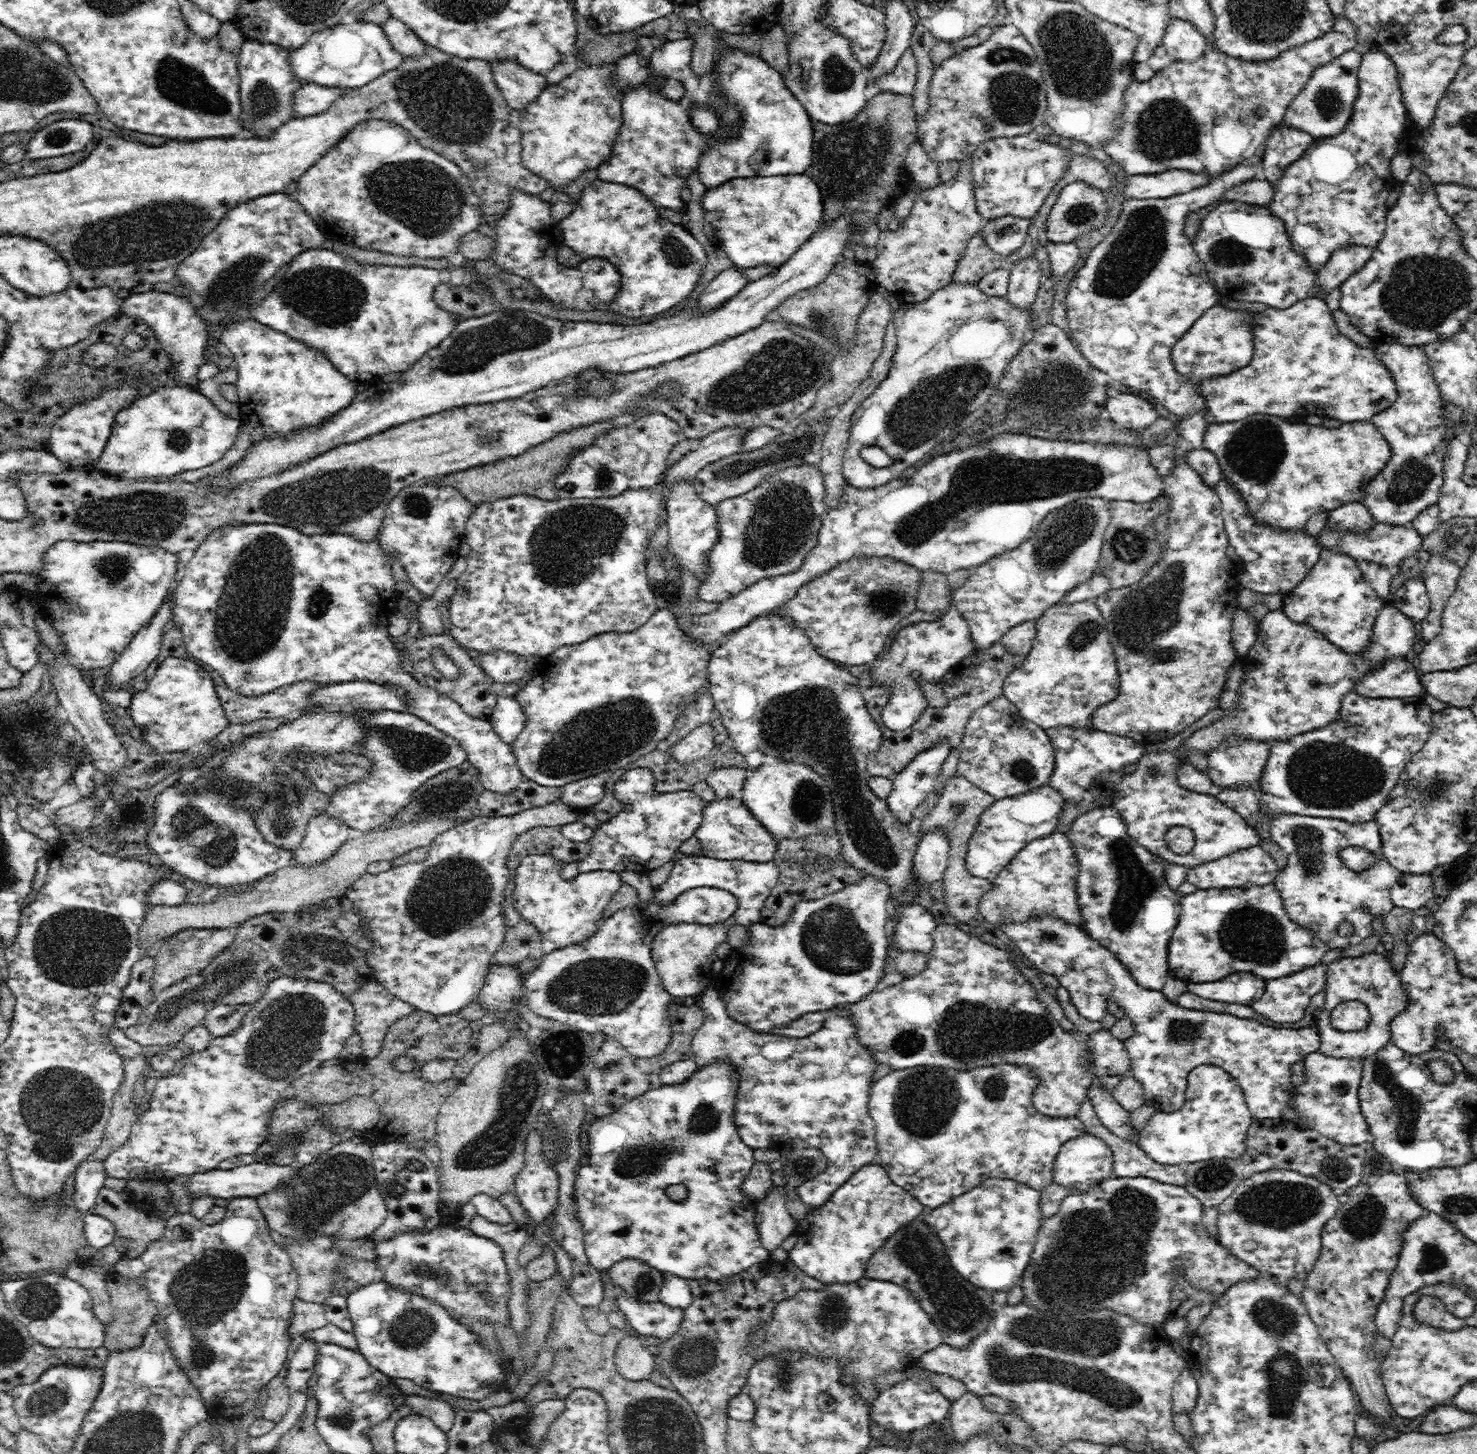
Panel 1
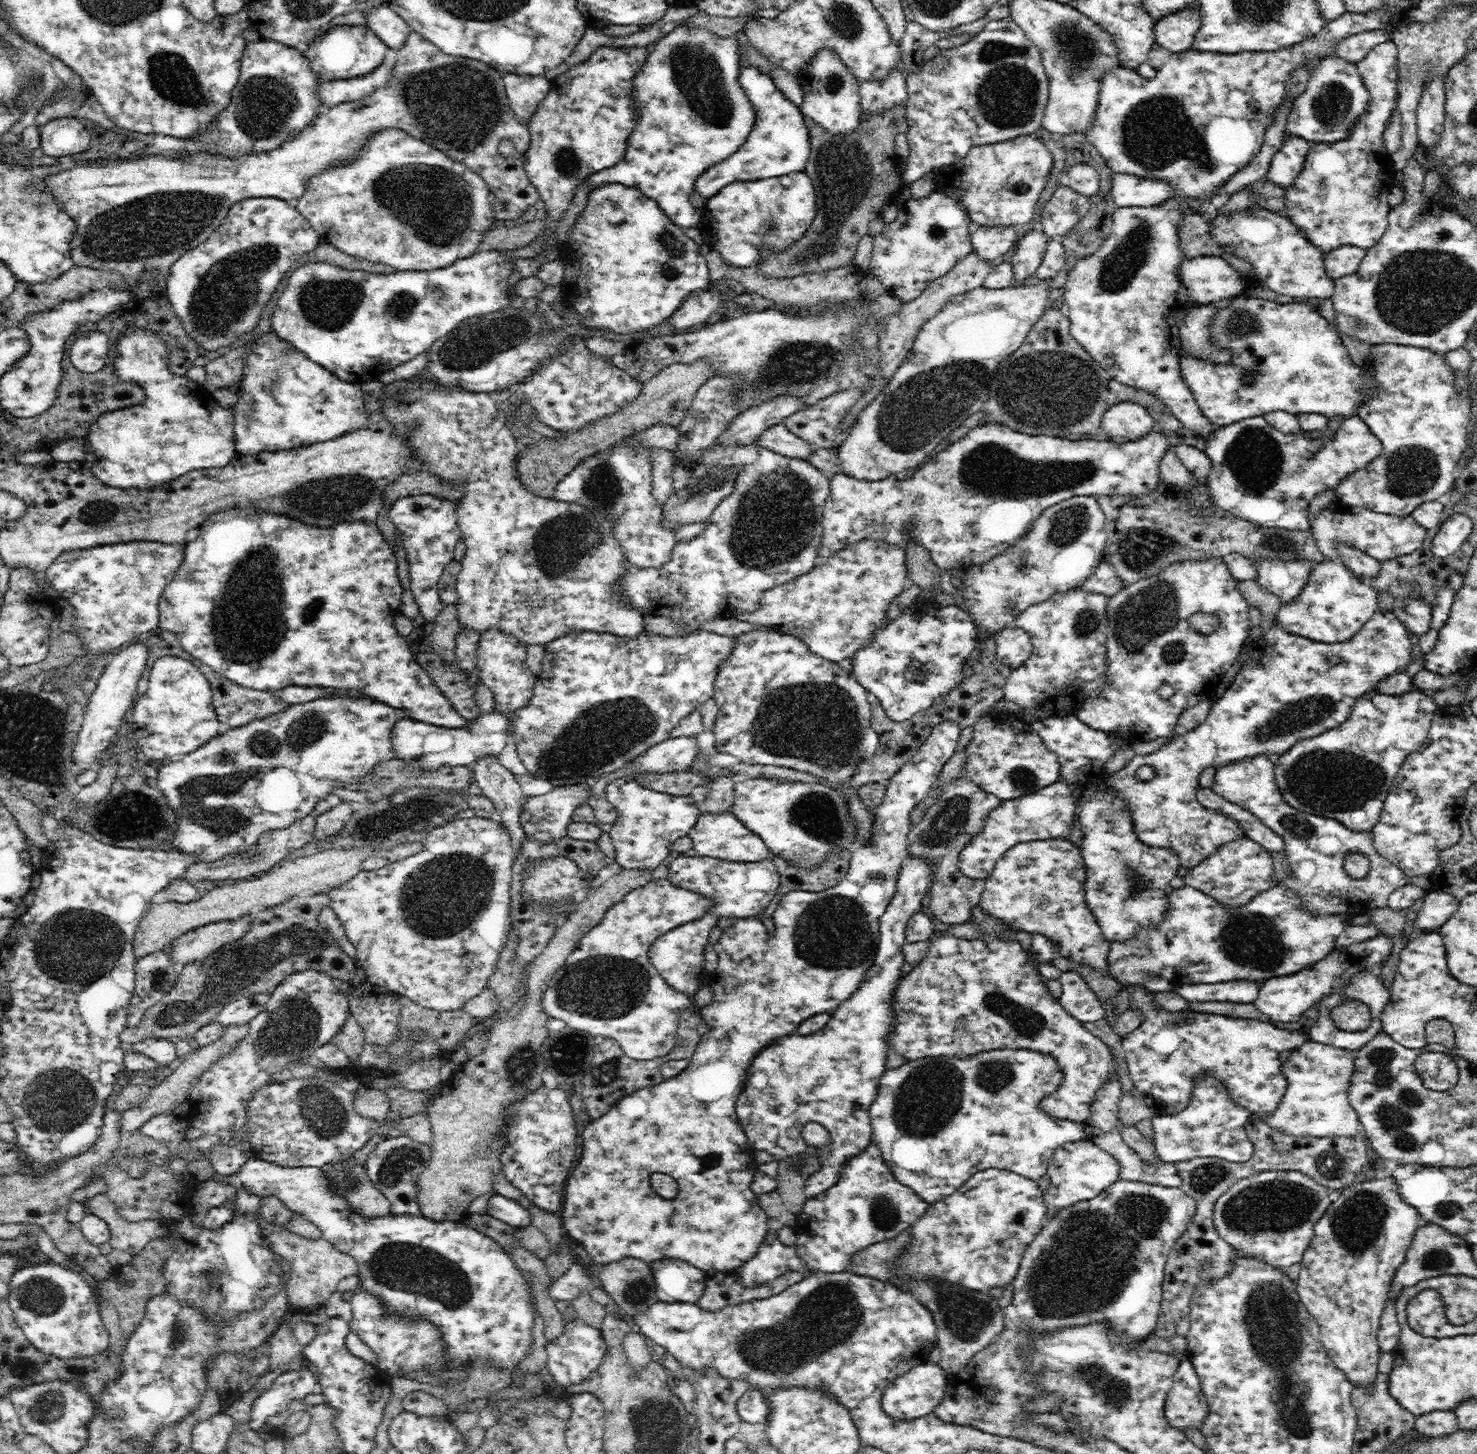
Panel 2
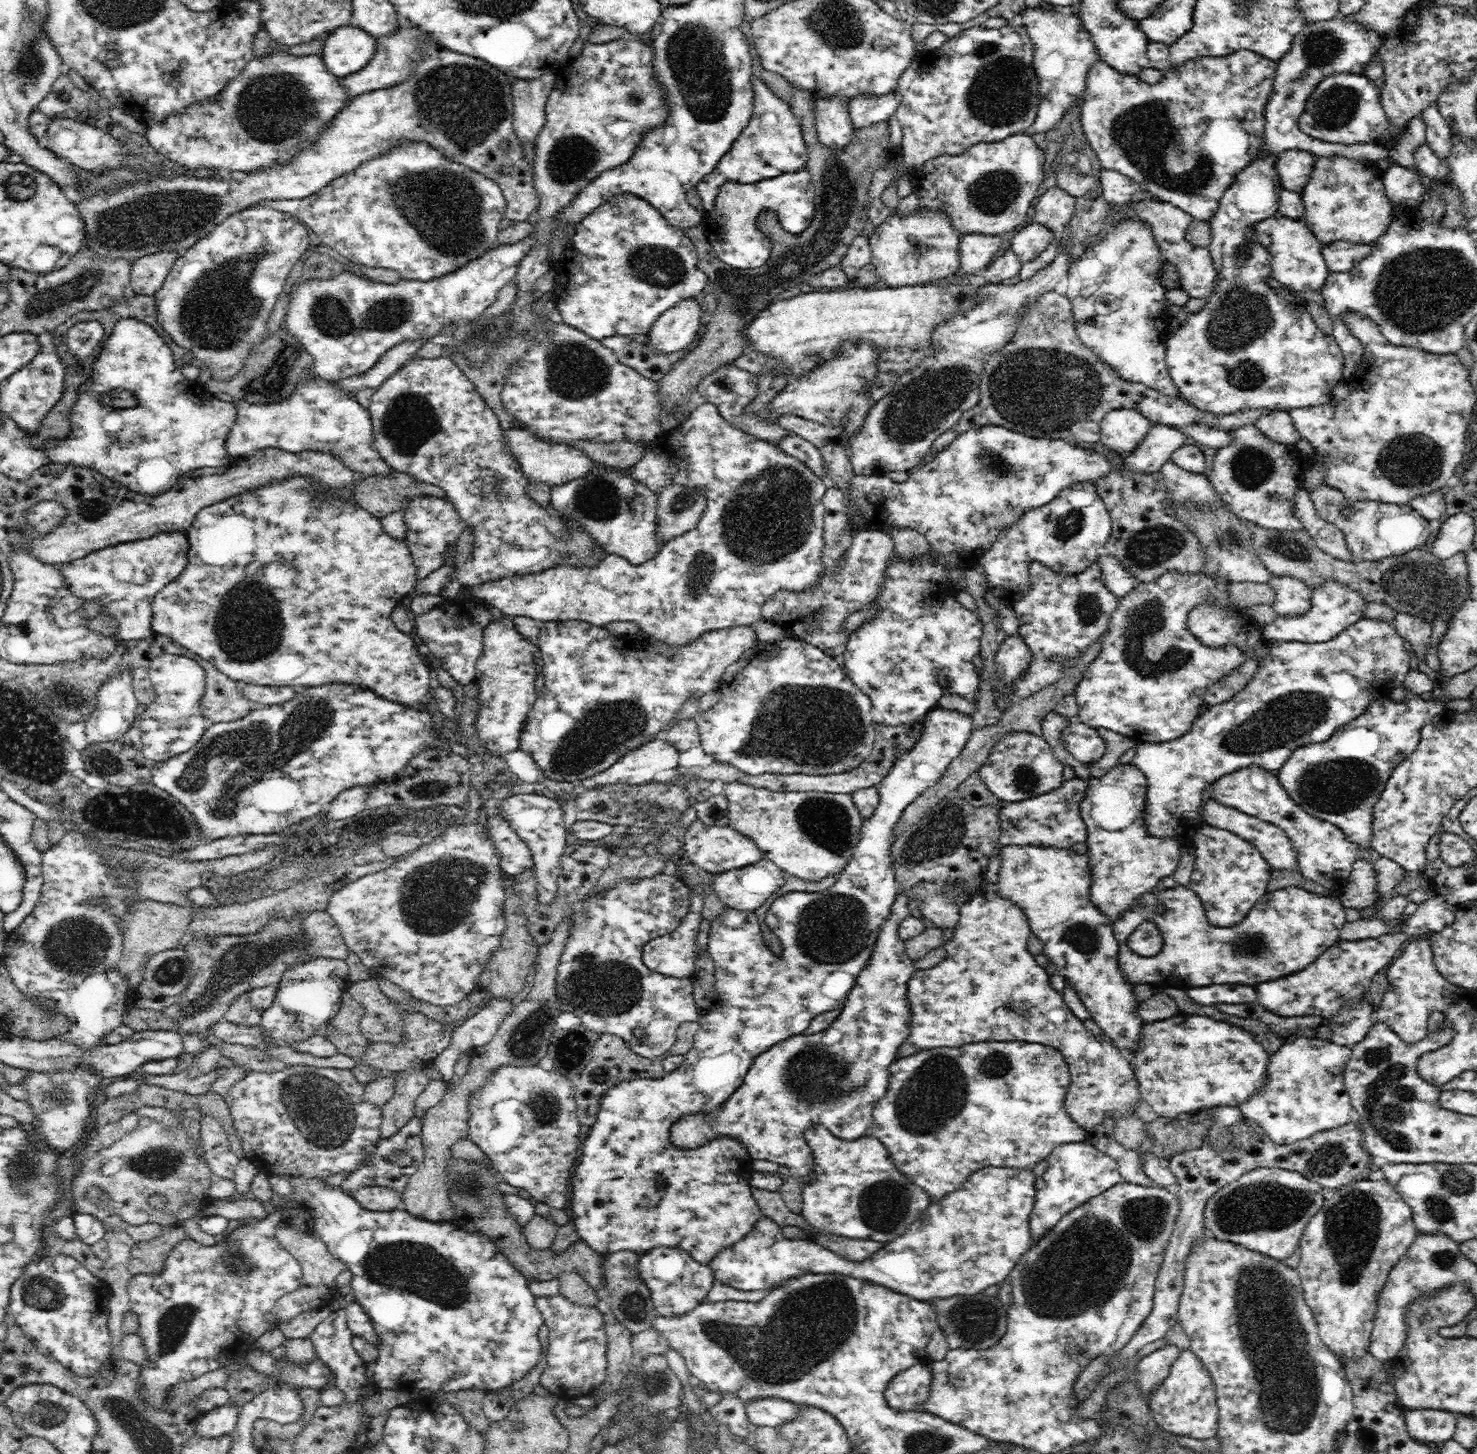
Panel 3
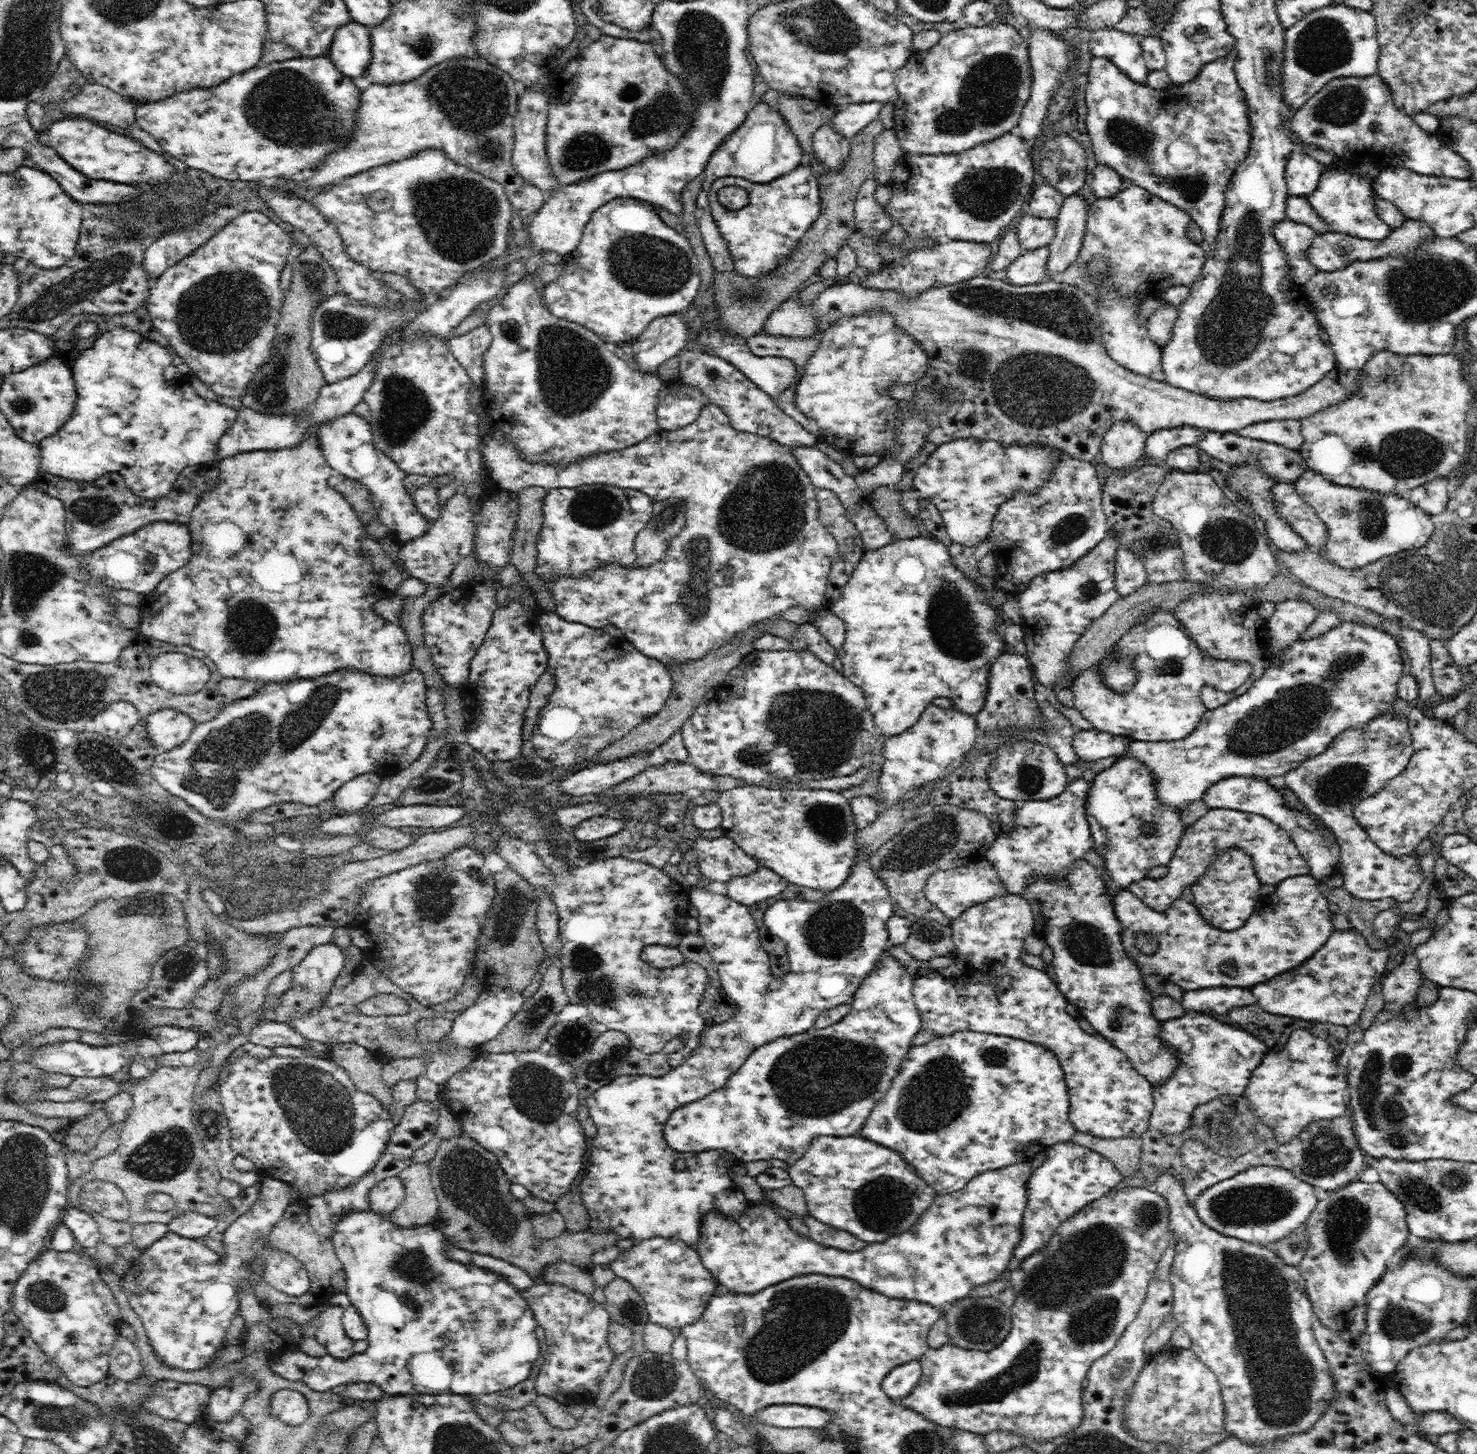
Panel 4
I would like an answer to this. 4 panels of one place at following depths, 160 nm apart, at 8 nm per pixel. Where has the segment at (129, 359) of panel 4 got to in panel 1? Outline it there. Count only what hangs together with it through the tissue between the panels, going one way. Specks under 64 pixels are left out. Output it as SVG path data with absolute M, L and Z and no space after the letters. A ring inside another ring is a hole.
M164 385L116 413L112 434L92 467L113 479L173 477L220 460L239 436L239 425L198 390Z

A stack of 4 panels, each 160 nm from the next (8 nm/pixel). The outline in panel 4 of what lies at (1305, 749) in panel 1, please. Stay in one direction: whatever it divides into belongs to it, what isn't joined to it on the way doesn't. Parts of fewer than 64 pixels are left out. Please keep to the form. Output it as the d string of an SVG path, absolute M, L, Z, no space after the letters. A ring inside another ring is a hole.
M1392 708L1367 725L1343 730L1328 750L1314 758L1306 758L1300 762L1300 766L1286 774L1284 784L1312 816L1320 819L1336 835L1340 847L1339 873L1344 878L1343 888L1360 900L1394 898L1397 904L1408 902L1425 880L1420 856L1415 852L1398 858L1386 854L1376 846L1352 814L1362 800L1382 790L1392 778L1401 774L1413 753L1408 721Z

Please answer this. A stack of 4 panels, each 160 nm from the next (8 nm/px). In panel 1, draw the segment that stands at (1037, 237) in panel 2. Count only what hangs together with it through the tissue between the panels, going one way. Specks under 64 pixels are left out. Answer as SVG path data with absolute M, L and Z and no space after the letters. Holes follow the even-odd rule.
M1031 256L1008 267L1011 272L1006 297L1008 302L1018 308L1031 310L1039 292L1042 264Z

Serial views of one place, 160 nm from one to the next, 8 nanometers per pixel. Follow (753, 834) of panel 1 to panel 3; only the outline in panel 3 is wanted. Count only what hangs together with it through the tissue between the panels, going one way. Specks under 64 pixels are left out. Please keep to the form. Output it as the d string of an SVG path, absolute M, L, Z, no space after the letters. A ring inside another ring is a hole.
M697 820L692 822L685 831L685 854L690 858L696 869L705 870L712 875L724 874L728 870L734 870L758 862L762 857L762 851L758 845L734 830L729 824L724 826L712 826Z

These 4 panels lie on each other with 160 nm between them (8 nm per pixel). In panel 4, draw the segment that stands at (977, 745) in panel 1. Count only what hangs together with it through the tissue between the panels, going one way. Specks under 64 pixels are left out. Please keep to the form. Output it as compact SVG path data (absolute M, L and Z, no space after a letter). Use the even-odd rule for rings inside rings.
M1032 735L1028 740L1019 740L1004 744L988 768L988 777L992 790L999 798L1018 802L1049 800L1062 794L1070 784L1065 765L1044 743Z

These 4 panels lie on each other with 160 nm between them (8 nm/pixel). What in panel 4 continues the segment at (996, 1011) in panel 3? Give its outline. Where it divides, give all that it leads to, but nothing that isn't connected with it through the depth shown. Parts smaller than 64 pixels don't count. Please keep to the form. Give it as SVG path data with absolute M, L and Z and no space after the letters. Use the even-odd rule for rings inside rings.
M1006 893L1001 897L996 897L988 901L987 903L980 903L974 905L965 910L956 920L953 920L951 925L952 938L955 944L956 956L951 960L951 963L946 963L946 968L932 969L930 972L919 976L914 979L912 994L916 1001L916 1008L920 1012L922 1018L922 1029L930 1030L934 1036L950 1036L960 1030L972 1030L976 1032L998 1034L1000 1036L1019 1038L1028 1042L1040 1043L1040 1045L1047 1047L1048 1050L1052 1050L1052 1053L1058 1057L1062 1070L1064 1071L1064 1080L1068 1085L1069 1092L1069 1119L1072 1121L1077 1131L1091 1134L1094 1137L1100 1137L1103 1139L1115 1139L1118 1137L1133 1137L1141 1135L1149 1126L1149 1120L1152 1114L1152 1109L1155 1105L1153 1084L1146 1080L1138 1070L1134 1068L1134 1065L1130 1062L1128 1055L1124 1054L1116 1046L1100 1033L1088 1034L1079 1025L1077 1018L1072 1017L1066 1010L1066 1005L1069 1003L1068 999L1064 997L1064 994L1060 993L1057 984L1052 981L1048 976L1045 969L1036 969L1032 966L1028 966L1020 961L1020 956L1024 952L1024 940L1028 936L1034 934L1035 926L1035 914L1033 913L1030 903L1025 899L1022 894L1010 894Z

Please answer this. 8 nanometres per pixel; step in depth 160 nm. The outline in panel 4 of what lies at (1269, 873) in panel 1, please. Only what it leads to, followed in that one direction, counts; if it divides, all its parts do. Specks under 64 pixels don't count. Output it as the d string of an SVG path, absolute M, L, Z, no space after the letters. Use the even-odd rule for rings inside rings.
M1230 847L1215 856L1206 874L1191 886L1191 891L1202 918L1220 930L1230 931L1244 926L1251 917L1262 896L1262 885L1252 866L1252 857L1248 857L1242 849Z

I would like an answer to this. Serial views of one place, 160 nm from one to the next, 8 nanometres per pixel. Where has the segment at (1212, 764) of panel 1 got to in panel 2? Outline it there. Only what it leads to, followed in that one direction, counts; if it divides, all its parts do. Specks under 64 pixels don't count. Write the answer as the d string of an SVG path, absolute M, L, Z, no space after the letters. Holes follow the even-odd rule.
M1267 754L1222 766L1216 770L1211 789L1225 801L1252 812L1284 839L1292 876L1282 884L1297 892L1303 909L1311 914L1339 914L1350 921L1358 914L1369 914L1374 908L1388 907L1389 894L1410 882L1400 868L1376 850L1371 831L1350 830L1340 821L1313 816L1286 803L1276 785L1275 759ZM1354 851L1370 860L1370 872L1360 880L1352 879L1344 870L1344 858Z

